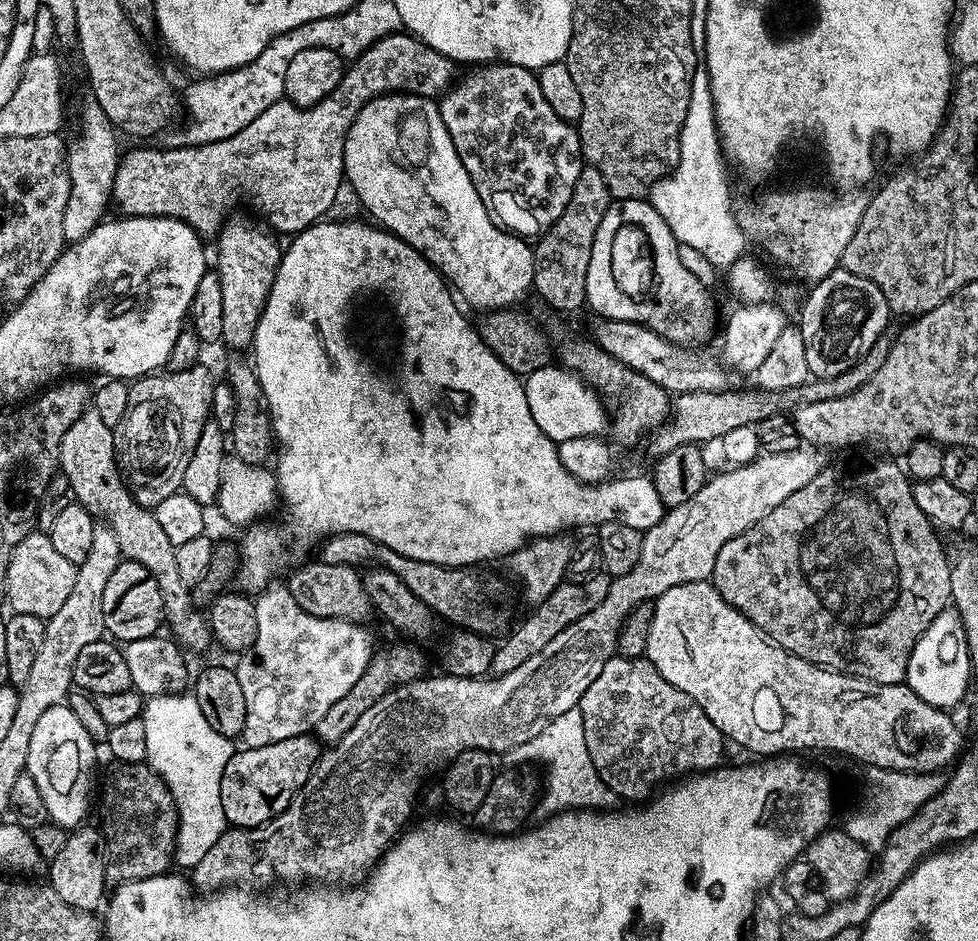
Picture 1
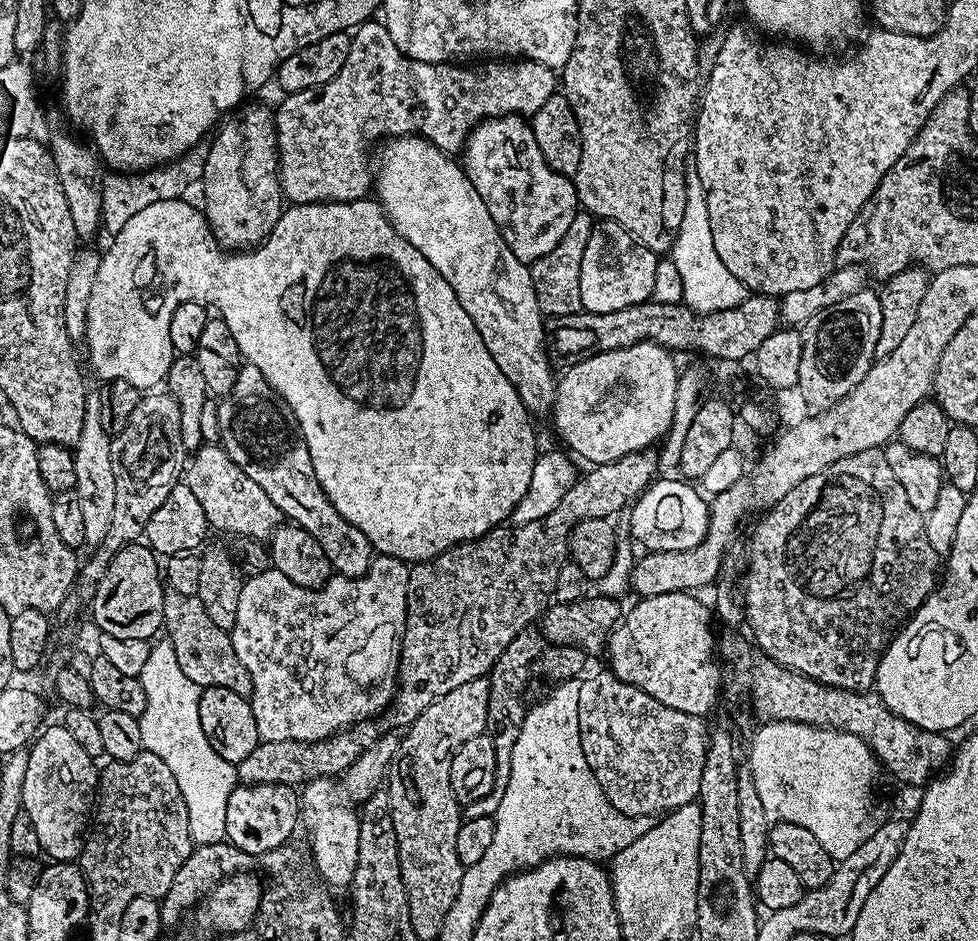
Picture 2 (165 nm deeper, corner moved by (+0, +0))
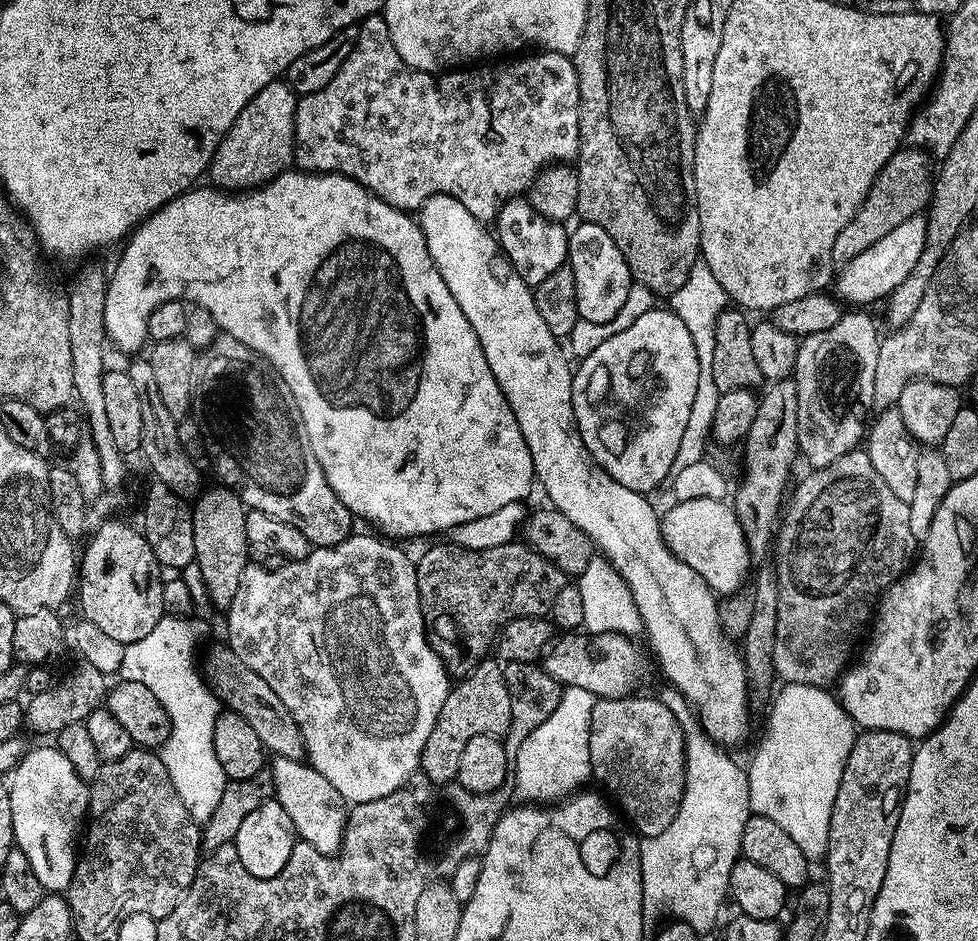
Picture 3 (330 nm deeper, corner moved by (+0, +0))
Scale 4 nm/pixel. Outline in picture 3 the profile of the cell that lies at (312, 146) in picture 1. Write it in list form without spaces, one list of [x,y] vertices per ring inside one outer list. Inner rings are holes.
[[[383,15],[368,16],[360,21],[356,28],[356,44],[350,50],[346,62],[338,66],[338,74],[334,74],[334,78],[330,78],[330,82],[326,82],[322,90],[309,96],[301,96],[296,101],[295,167],[302,172],[336,172],[339,176],[349,176],[354,182],[367,188],[373,196],[394,206],[399,212],[415,213],[430,197],[446,194],[458,198],[458,202],[462,202],[462,206],[466,206],[466,210],[470,210],[474,218],[482,222],[495,221],[500,205],[504,201],[527,193],[536,180],[536,175],[553,162],[575,161],[580,150],[580,91],[575,63],[562,54],[543,50],[505,60],[508,60],[505,64],[489,63],[492,65],[482,69],[481,72],[468,72],[472,70],[449,70],[443,74],[418,72],[415,68],[406,66],[402,58],[398,58],[398,50],[394,50],[394,42],[390,42],[390,34]]]

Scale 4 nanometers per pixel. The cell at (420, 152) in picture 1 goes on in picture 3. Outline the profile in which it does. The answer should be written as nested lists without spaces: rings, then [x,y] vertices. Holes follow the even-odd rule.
[[[446,194],[430,197],[418,210],[418,223],[426,238],[430,258],[434,258],[438,274],[442,274],[442,282],[450,286],[450,294],[454,294],[454,302],[462,306],[466,322],[474,326],[474,334],[478,334],[486,354],[486,362],[490,362],[490,370],[510,410],[514,410],[518,430],[522,430],[522,438],[526,438],[526,446],[530,450],[535,479],[548,495],[547,503],[566,514],[578,530],[585,532],[593,545],[604,551],[601,552],[603,559],[612,561],[614,570],[618,570],[638,606],[643,635],[648,635],[648,644],[656,655],[661,674],[668,679],[665,681],[671,687],[688,699],[703,733],[717,746],[742,743],[748,736],[748,679],[741,649],[732,645],[735,643],[724,635],[719,624],[717,593],[708,587],[702,574],[690,570],[686,562],[679,560],[668,549],[668,541],[660,530],[661,517],[658,512],[656,516],[652,509],[648,501],[651,499],[645,493],[630,490],[622,486],[622,482],[610,478],[610,474],[606,474],[606,470],[592,459],[576,428],[572,405],[573,365],[568,365],[569,357],[566,352],[564,357],[561,341],[552,333],[550,326],[546,326],[542,314],[538,314],[533,289],[508,263],[495,235],[489,229],[487,232],[482,221],[474,218],[474,214],[470,214],[458,198]]]

